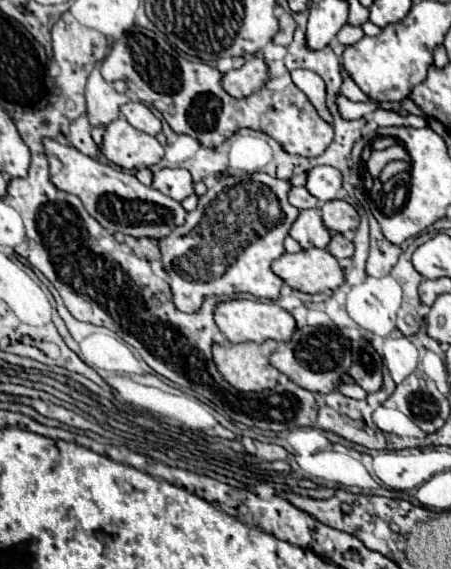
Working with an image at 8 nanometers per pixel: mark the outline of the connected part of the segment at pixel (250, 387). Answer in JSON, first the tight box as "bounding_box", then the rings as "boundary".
{"bounding_box":[213,339,279,391],"boundary":[[[269,339],[265,343],[237,343],[213,345],[213,361],[223,379],[239,391],[263,391],[277,385],[279,371],[269,363],[279,343]]]}

